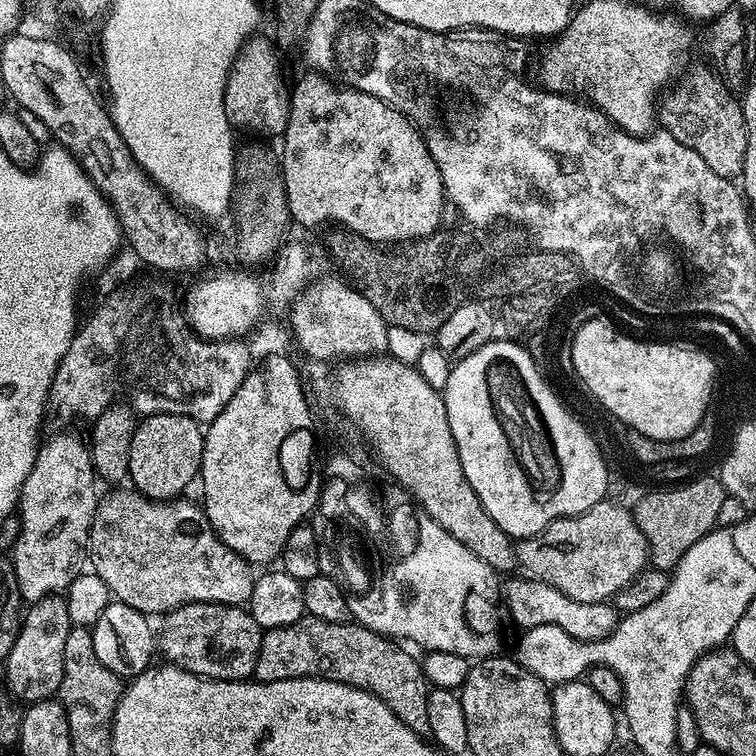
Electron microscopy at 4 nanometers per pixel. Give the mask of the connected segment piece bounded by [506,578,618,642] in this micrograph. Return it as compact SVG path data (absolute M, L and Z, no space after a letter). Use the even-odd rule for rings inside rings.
M523 578L524 580L507 581L506 604L508 600L508 612L512 620L520 624L521 629L533 628L534 626L562 626L566 634L583 640L604 640L611 636L618 623L618 613L611 603L591 604L590 602L574 602L566 598L554 586L543 584L540 580Z

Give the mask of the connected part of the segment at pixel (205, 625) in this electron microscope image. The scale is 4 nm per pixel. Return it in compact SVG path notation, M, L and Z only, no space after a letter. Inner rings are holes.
M187 604L167 613L158 624L158 652L167 663L178 666L195 676L205 676L211 680L247 680L256 671L258 650L262 646L265 629L254 622L247 607L235 604Z

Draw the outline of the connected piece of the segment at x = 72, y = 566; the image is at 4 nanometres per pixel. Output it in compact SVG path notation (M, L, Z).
M60 430L57 436L50 440L45 439L40 445L40 450L36 454L36 461L30 470L30 474L26 478L26 482L20 491L20 503L18 505L18 517L20 516L20 533L16 536L16 545L10 551L10 559L14 566L14 574L18 578L18 590L20 591L20 599L24 602L35 602L46 598L53 594L63 593L70 586L70 582L78 575L86 564L86 557L89 555L90 549L88 547L88 535L92 529L92 519L96 517L96 506L98 503L98 495L96 496L96 484L98 485L98 477L94 466L92 465L92 450L80 436L75 436L74 433L68 432L72 430Z

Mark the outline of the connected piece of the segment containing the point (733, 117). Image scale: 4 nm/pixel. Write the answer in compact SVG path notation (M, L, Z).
M692 68L686 72L679 77L681 80L677 88L669 87L663 93L658 104L659 123L663 131L678 138L682 146L690 146L690 150L694 150L694 154L698 154L698 158L714 170L714 174L735 181L743 173L746 154L743 103L732 90L724 87L719 71Z

